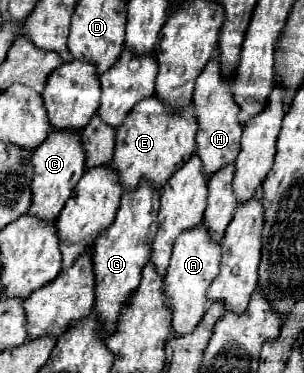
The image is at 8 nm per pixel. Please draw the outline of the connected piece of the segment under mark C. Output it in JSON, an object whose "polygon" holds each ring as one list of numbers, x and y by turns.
{"polygon":[[52,130,48,140,36,148,32,156,34,174,30,180,32,188,32,204,26,214,36,216,44,224,54,224,66,200,72,196,78,180,84,174,84,152,80,152,80,132,62,132]]}

